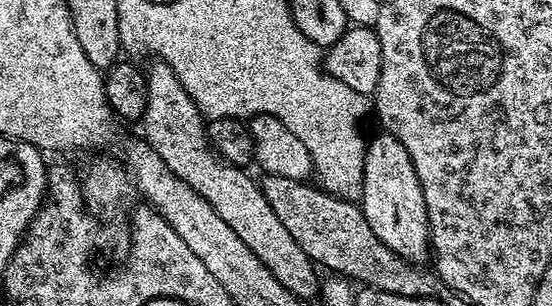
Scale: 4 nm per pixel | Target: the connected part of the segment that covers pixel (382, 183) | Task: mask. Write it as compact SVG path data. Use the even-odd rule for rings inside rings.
M385 131L379 134L379 137L371 136L366 143L360 198L362 214L364 219L368 219L368 227L376 231L376 239L380 239L384 247L388 247L405 261L425 262L425 257L427 260L432 253L430 224L424 191L420 187L420 179L416 179L416 167L412 167L412 159L408 151L404 151L404 143L400 143L400 139Z

